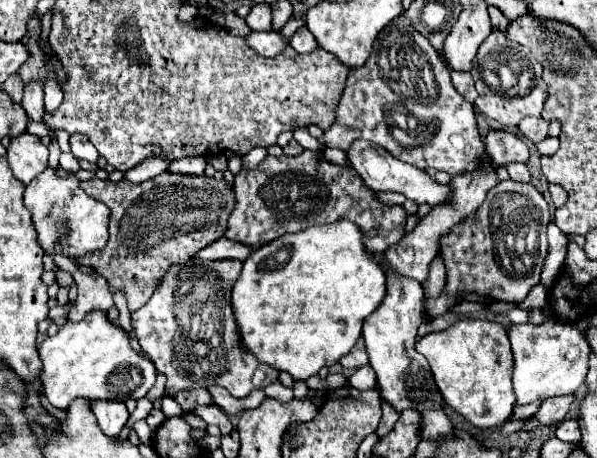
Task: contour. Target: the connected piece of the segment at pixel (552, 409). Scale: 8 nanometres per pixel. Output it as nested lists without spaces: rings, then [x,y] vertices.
[[[573,393],[561,395],[557,399],[545,399],[543,405],[539,407],[539,411],[535,413],[535,417],[525,425],[525,431],[535,429],[537,425],[549,425],[553,421],[563,421],[573,401],[575,401],[575,395]]]

